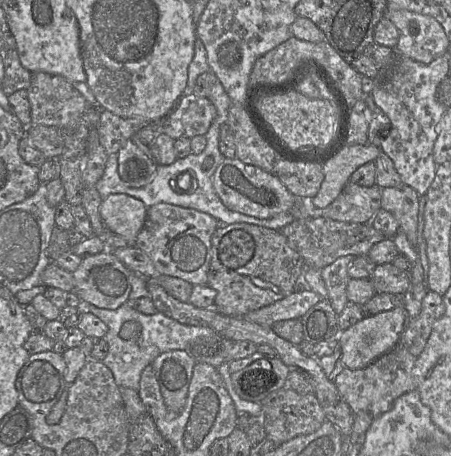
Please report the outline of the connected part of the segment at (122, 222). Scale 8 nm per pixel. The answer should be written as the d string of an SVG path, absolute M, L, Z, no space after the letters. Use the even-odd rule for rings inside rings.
M111 194L100 205L100 216L109 230L124 238L129 246L135 246L146 213L145 204L127 194Z

